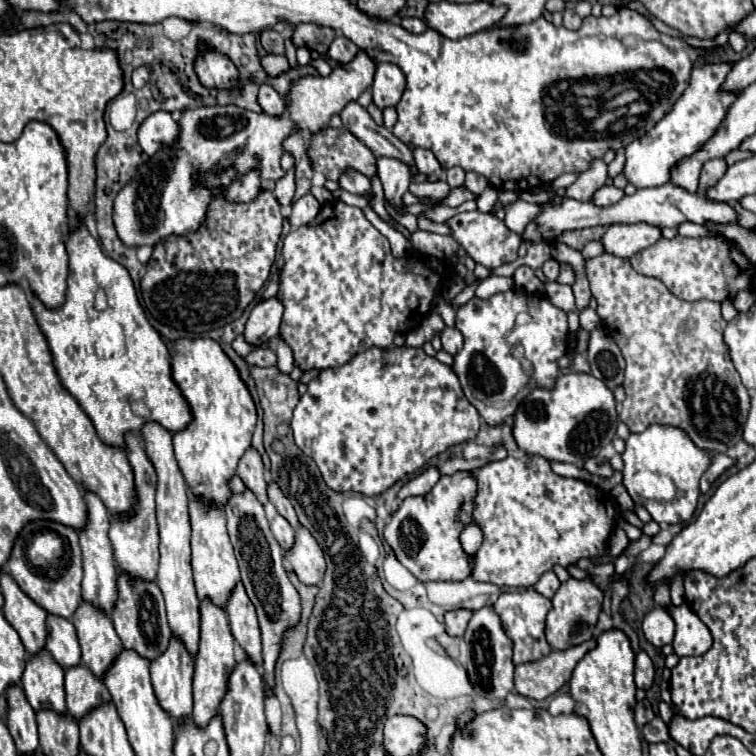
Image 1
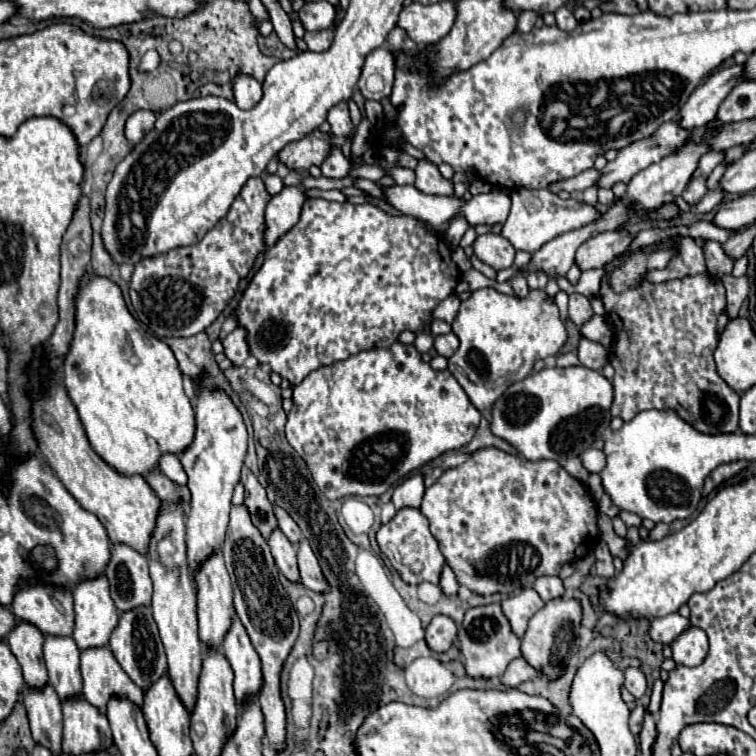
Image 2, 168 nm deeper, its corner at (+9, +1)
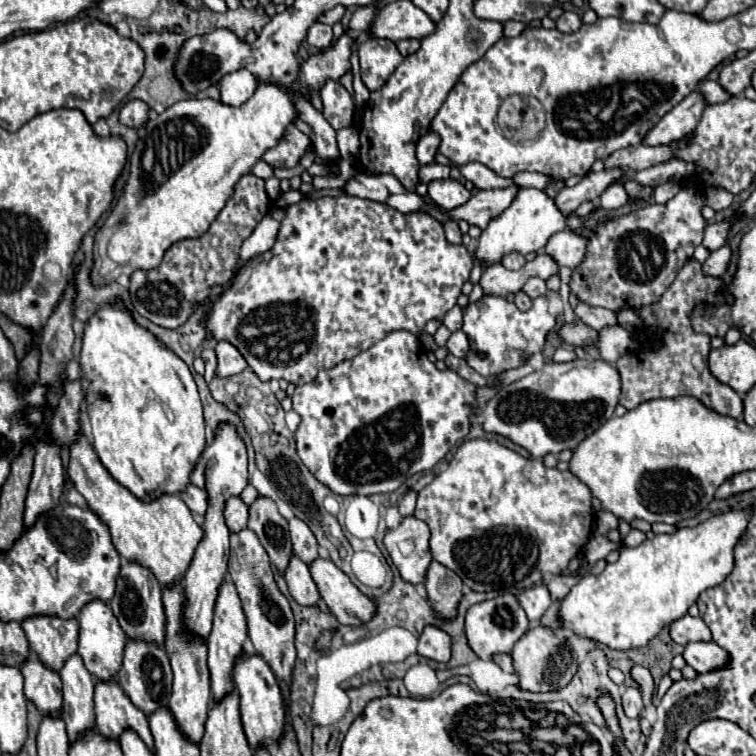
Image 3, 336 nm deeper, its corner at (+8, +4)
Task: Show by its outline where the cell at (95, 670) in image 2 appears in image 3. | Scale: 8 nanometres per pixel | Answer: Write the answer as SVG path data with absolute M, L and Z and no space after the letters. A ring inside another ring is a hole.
M117 681L111 683L97 683L95 687L95 715L97 715L97 731L101 737L119 741L125 729L135 731L149 751L155 753L153 735L149 731L149 721L143 711L139 711Z

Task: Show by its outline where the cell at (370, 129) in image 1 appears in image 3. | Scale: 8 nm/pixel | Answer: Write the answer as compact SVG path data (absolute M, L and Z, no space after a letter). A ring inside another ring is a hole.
M329 79L321 87L321 99L323 99L323 107L325 107L323 115L325 115L325 119L331 123L331 127L335 131L351 125L353 99L339 81Z

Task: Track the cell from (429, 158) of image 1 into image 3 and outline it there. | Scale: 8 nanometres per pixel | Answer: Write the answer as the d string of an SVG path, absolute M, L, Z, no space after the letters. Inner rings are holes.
M445 179L443 183L429 183L429 195L437 205L445 209L461 207L471 197L471 193L459 181L453 179Z

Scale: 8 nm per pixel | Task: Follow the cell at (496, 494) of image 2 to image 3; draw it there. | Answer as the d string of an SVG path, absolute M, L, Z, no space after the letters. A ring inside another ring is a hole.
M473 439L457 447L449 467L417 493L415 517L431 529L433 559L455 571L473 591L515 593L541 583L547 573L561 573L583 549L593 531L591 491L569 471L549 469L541 459L525 459L497 441Z

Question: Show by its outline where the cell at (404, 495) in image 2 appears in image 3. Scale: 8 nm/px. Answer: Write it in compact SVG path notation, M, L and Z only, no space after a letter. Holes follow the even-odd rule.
M409 491L409 493L399 501L399 513L401 513L401 517L413 515L413 511L415 511L415 499L417 499L417 493Z

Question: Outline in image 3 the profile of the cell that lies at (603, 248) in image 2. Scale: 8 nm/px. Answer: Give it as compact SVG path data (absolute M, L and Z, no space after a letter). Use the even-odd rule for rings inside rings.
M559 231L547 241L545 253L559 267L575 269L579 265L579 259L583 259L583 247L587 247L587 239L575 235L573 231Z

